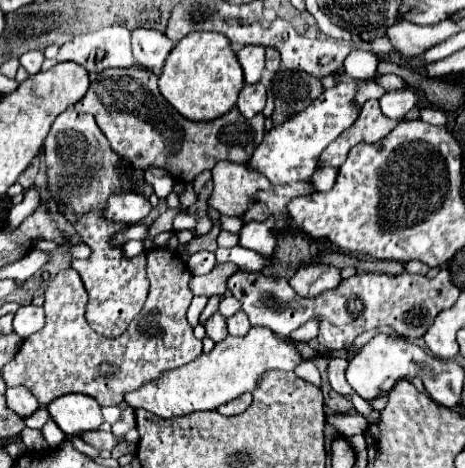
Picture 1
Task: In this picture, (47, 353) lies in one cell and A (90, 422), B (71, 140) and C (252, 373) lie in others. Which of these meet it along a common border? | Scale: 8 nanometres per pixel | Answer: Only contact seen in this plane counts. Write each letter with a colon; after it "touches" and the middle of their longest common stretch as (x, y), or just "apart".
A: touches (77, 393)
B: touches (86, 302)
C: touches (161, 376)

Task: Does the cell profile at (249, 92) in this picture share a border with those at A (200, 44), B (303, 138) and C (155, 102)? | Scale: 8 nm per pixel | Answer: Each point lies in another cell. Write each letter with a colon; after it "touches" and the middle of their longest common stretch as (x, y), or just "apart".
A: touches (238, 95)
B: apart
C: touches (244, 116)

